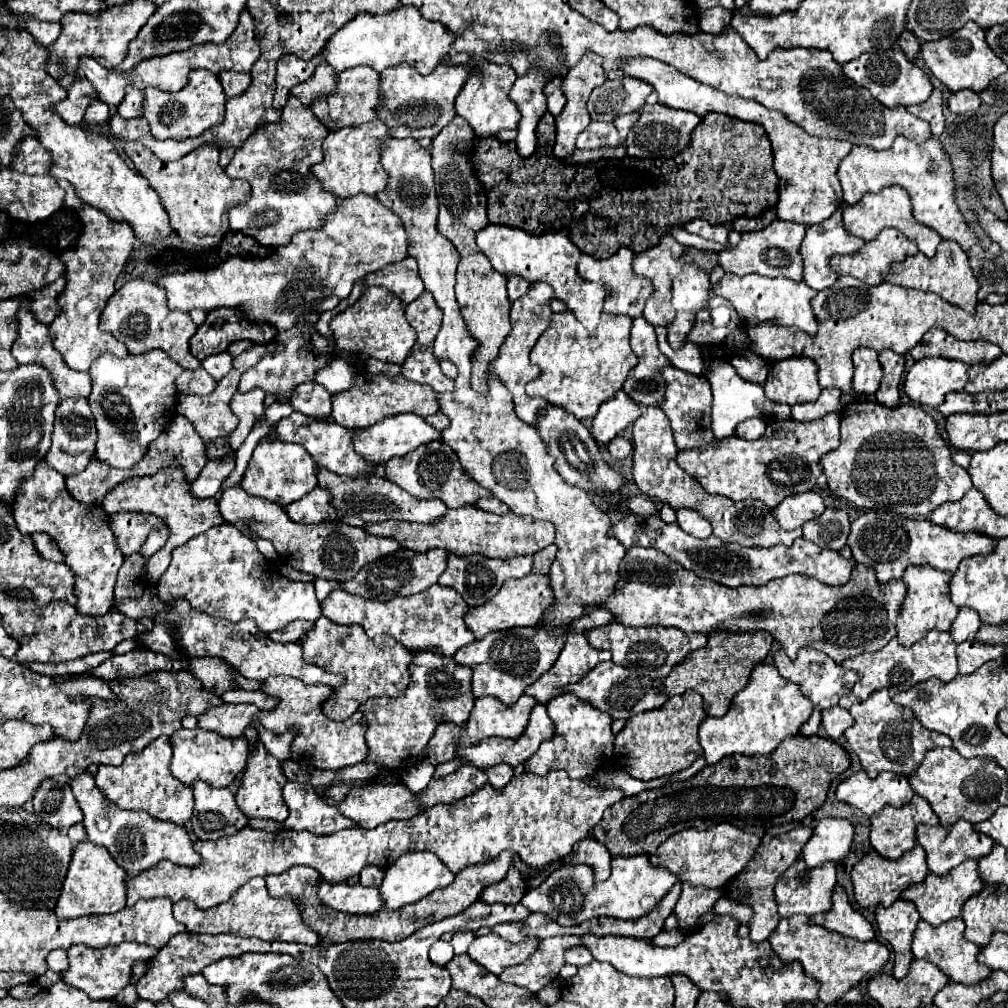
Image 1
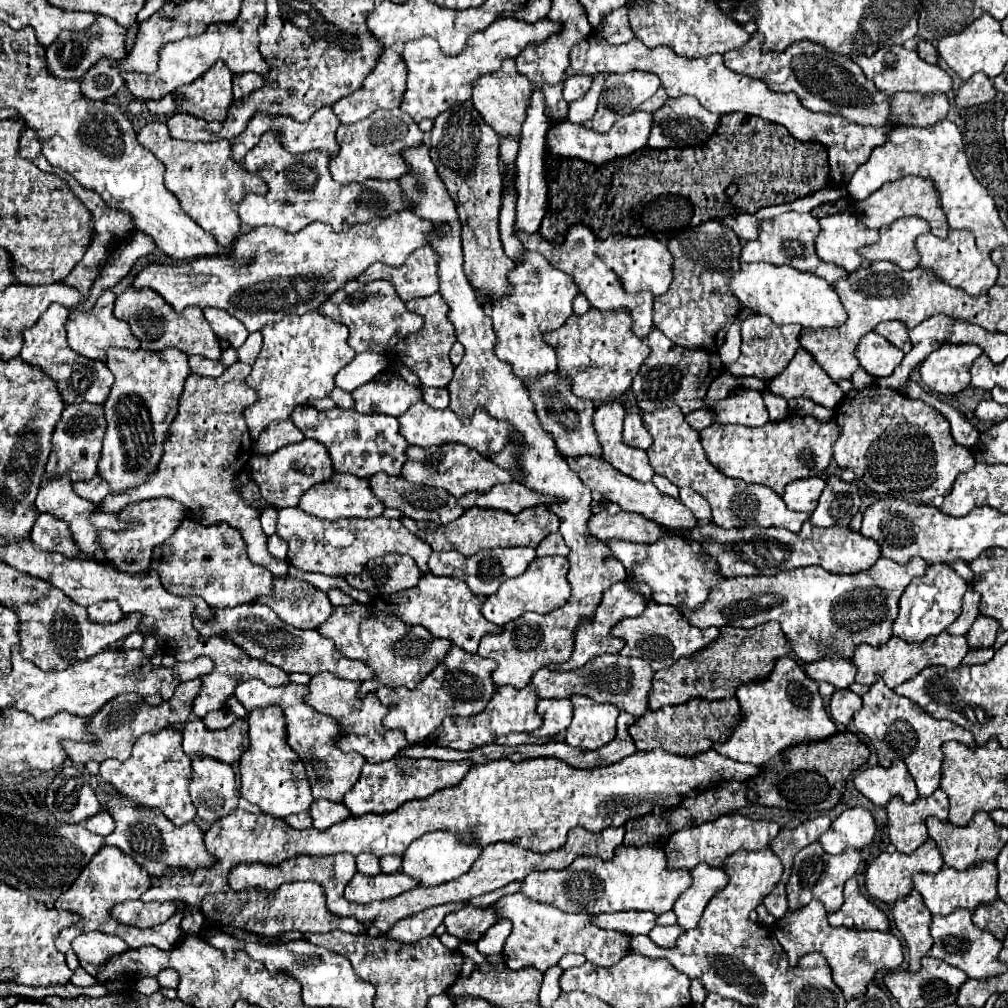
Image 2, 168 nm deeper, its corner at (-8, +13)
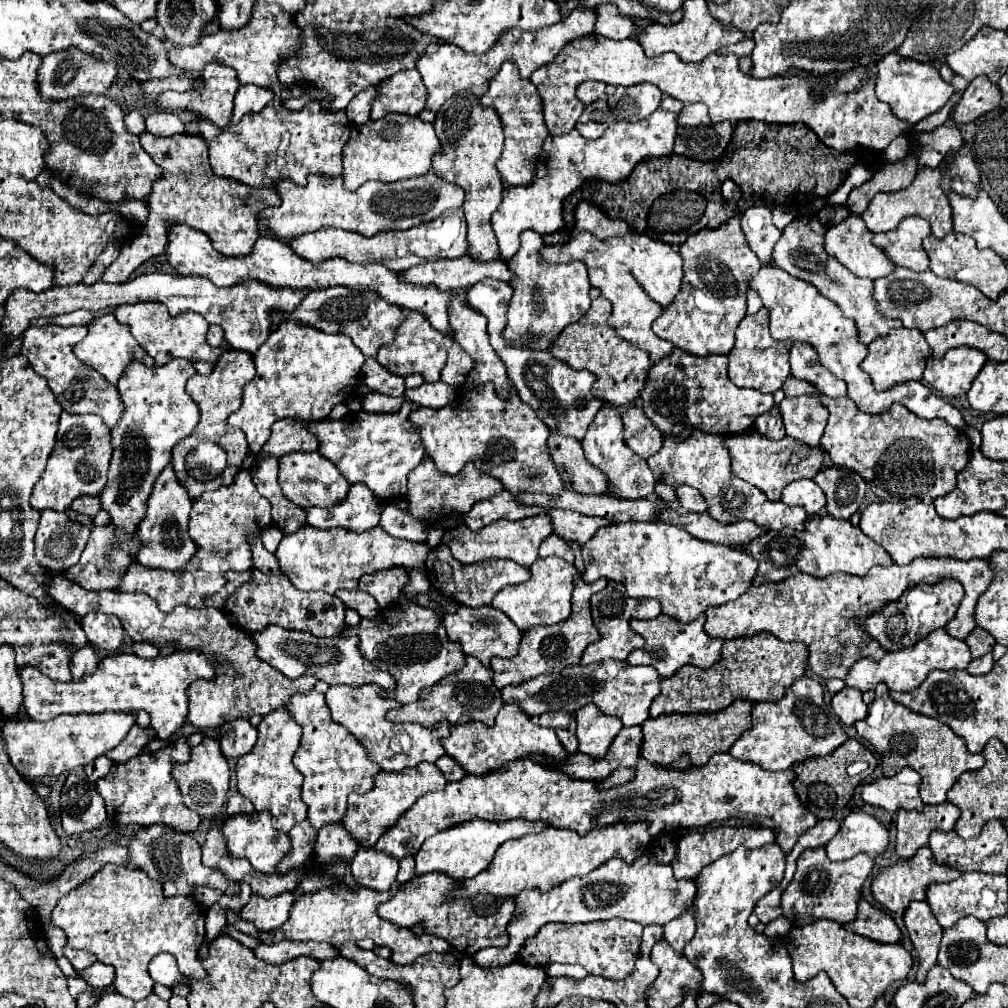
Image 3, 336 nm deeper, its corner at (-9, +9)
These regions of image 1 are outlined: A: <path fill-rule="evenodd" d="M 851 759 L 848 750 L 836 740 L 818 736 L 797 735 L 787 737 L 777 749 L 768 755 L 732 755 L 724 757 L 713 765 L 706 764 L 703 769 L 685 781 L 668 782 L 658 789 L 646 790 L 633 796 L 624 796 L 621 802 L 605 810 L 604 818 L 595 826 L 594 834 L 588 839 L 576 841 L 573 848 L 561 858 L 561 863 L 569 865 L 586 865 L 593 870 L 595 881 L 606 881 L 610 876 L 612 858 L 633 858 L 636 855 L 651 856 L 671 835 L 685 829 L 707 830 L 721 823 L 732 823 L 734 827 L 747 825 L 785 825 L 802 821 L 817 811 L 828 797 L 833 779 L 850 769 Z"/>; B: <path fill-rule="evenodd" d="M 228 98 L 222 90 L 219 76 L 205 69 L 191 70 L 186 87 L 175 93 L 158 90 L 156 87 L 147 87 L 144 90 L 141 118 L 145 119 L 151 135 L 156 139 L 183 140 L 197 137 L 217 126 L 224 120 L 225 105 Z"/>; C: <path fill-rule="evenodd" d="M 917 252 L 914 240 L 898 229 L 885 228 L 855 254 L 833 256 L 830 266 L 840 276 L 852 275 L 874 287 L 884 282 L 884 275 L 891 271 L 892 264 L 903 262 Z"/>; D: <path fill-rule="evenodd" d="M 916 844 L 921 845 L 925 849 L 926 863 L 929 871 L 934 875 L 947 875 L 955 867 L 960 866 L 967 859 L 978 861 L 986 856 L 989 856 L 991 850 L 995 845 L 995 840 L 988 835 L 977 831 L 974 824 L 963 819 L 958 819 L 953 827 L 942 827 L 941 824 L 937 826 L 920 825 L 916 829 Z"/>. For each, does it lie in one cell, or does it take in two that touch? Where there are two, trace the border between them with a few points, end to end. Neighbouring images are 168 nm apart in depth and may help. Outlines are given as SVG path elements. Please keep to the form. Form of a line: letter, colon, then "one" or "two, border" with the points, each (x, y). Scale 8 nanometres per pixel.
A: two, border (591, 837), (601, 842), (612, 857)
B: one
C: one
D: one

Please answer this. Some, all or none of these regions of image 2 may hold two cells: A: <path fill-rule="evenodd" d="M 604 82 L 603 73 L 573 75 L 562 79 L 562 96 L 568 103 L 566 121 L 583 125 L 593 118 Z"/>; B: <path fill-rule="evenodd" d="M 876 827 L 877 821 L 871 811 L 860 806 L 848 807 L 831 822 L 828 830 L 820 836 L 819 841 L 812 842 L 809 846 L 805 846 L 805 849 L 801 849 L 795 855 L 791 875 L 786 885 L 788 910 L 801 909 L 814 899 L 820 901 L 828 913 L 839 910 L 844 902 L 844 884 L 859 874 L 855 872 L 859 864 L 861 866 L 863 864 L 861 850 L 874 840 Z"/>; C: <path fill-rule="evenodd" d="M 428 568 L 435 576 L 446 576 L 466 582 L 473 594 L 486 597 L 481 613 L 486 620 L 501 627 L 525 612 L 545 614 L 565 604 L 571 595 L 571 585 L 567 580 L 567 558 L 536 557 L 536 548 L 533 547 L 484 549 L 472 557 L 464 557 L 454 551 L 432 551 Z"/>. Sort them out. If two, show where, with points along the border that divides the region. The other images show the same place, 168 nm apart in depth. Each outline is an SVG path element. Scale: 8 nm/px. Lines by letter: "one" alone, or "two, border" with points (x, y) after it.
A: two, border (591, 75), (591, 84), (588, 88), (577, 99), (568, 103)
B: two, border (818, 841), (822, 849), (830, 854), (839, 853), (846, 848), (860, 850)
C: two, border (536, 557), (519, 575), (508, 578), (494, 592), (485, 596)

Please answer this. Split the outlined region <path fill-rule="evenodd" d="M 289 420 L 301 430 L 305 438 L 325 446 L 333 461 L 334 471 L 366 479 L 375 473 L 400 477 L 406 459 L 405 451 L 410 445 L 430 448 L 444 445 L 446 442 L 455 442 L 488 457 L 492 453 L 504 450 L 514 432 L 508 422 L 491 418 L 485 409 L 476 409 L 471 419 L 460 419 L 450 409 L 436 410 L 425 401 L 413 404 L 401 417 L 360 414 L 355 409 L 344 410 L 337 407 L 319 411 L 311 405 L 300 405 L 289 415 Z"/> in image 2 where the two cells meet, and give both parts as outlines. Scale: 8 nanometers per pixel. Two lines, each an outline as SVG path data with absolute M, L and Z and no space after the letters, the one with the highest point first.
M420 401L410 406L407 411L398 417L400 433L412 446L430 448L431 446L444 445L446 442L461 443L477 453L488 457L492 453L500 453L505 445L511 441L514 429L508 422L491 418L485 409L476 409L471 419L460 419L450 409L436 410L425 401Z
M300 405L289 415L289 420L301 430L305 438L325 446L333 461L334 471L366 479L375 473L400 477L406 459L405 451L410 444L400 433L398 417L385 414L360 414L355 409L344 410L337 407L319 411L311 405Z

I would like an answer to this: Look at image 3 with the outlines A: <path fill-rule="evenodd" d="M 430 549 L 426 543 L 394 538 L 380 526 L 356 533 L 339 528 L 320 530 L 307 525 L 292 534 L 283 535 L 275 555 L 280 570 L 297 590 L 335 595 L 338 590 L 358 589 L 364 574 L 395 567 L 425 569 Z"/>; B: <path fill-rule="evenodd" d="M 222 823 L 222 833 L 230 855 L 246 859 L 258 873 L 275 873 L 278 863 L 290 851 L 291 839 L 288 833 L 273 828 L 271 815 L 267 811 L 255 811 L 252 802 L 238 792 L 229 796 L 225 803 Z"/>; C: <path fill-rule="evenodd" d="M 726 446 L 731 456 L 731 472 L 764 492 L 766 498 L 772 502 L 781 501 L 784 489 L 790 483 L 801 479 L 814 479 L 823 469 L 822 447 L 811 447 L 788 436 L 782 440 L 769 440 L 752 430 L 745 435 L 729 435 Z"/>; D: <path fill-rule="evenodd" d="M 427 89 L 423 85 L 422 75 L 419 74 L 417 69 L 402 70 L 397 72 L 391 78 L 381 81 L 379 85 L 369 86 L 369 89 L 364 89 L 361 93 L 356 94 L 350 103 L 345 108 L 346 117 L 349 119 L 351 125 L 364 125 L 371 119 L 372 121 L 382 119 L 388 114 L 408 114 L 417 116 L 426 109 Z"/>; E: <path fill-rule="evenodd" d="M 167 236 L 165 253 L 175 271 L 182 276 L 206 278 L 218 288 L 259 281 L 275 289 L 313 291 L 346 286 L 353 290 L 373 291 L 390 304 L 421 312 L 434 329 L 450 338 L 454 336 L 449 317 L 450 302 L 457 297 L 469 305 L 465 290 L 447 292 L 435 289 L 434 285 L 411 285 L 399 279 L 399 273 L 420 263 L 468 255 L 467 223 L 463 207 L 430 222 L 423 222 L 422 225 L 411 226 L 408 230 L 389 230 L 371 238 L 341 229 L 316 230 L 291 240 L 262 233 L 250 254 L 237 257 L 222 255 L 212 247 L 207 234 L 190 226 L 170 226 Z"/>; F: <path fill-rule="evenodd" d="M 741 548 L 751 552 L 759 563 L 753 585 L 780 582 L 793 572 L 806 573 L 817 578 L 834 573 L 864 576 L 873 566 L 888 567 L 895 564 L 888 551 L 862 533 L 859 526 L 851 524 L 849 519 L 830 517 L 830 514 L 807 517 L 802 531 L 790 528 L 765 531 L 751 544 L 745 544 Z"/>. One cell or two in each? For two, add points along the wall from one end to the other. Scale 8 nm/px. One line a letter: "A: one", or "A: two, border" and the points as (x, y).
A: one
B: two, border (254, 811), (239, 813), (224, 816)
C: one
D: two, border (379, 85), (378, 93), (370, 103), (369, 115), (371, 118)
E: two, border (288, 240), (301, 257), (312, 262), (341, 257), (351, 262), (381, 263), (399, 272)
F: one

